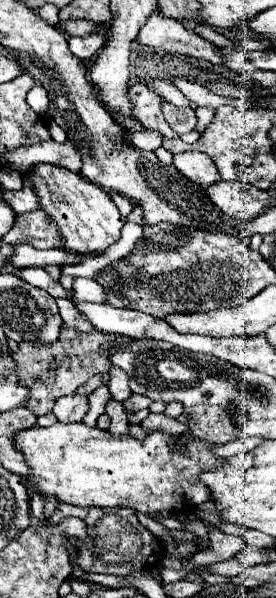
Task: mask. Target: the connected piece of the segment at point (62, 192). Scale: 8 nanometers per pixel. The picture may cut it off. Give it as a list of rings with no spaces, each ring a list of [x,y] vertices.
[[[41,164],[39,168],[33,168],[29,176],[41,200],[41,210],[45,210],[59,224],[65,238],[65,248],[81,256],[101,256],[111,244],[119,240],[121,228],[127,220],[119,214],[117,206],[103,188],[87,182],[75,172],[51,164]]]

